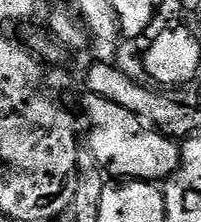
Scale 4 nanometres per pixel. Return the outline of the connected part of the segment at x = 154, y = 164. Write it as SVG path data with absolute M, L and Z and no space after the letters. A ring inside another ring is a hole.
M91 96L89 100L86 113L90 116L90 134L84 141L104 174L114 179L162 183L177 171L182 151L175 138L140 127L140 119L132 111L124 111L108 99Z

